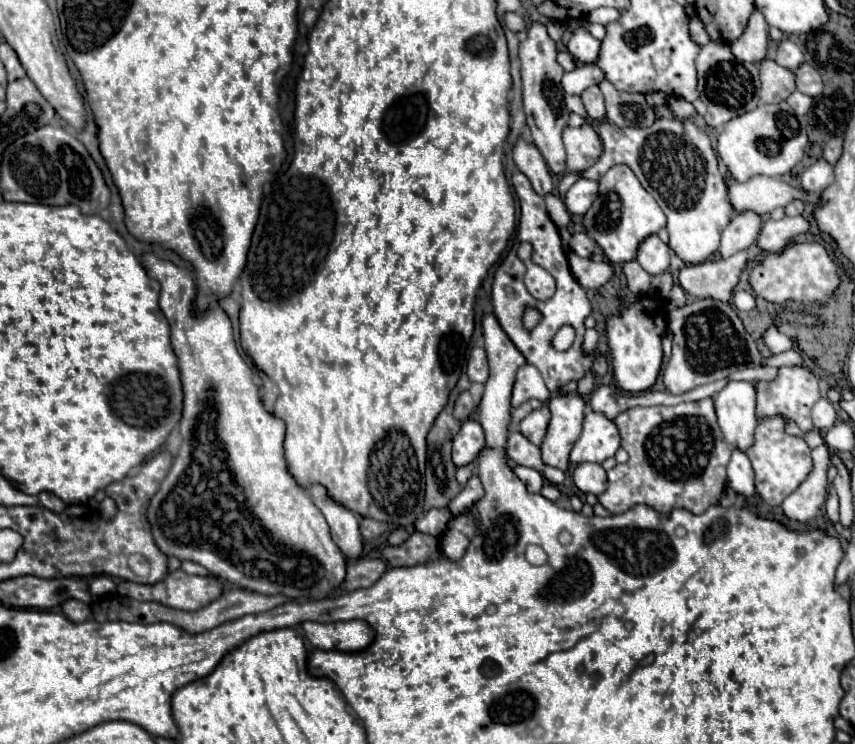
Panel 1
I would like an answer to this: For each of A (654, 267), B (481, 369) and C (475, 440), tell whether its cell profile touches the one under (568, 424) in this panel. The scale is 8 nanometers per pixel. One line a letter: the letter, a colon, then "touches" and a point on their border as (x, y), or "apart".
A: apart
B: apart
C: apart

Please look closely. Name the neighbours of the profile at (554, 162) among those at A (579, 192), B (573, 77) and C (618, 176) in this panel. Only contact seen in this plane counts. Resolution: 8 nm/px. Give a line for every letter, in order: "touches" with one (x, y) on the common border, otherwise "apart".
A: apart
B: touches (561, 83)
C: apart

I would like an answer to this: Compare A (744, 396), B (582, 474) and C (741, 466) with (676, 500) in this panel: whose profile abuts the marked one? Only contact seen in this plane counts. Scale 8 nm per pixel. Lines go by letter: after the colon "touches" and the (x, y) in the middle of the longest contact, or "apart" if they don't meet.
A: touches (719, 425)
B: touches (606, 485)
C: touches (727, 465)

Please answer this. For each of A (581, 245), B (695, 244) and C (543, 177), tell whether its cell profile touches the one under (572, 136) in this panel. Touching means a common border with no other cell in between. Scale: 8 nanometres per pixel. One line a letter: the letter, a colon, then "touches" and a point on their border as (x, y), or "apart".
A: apart
B: touches (597, 159)
C: apart

